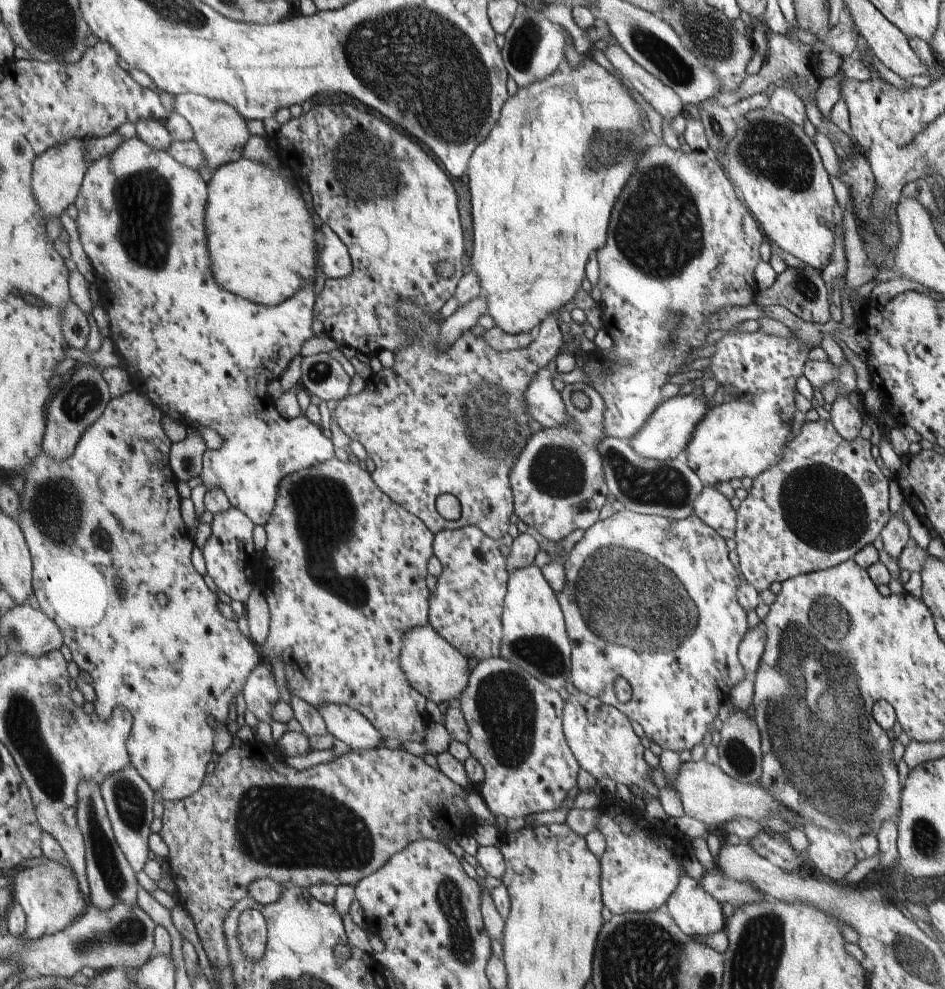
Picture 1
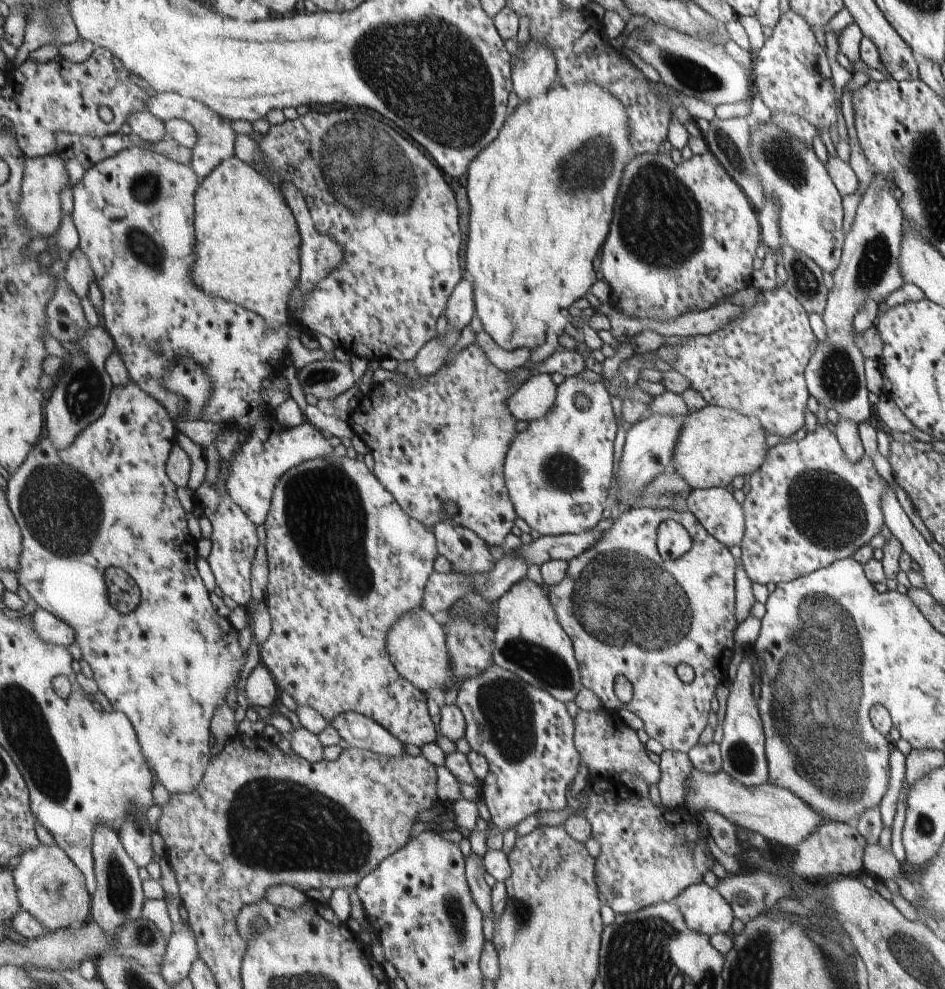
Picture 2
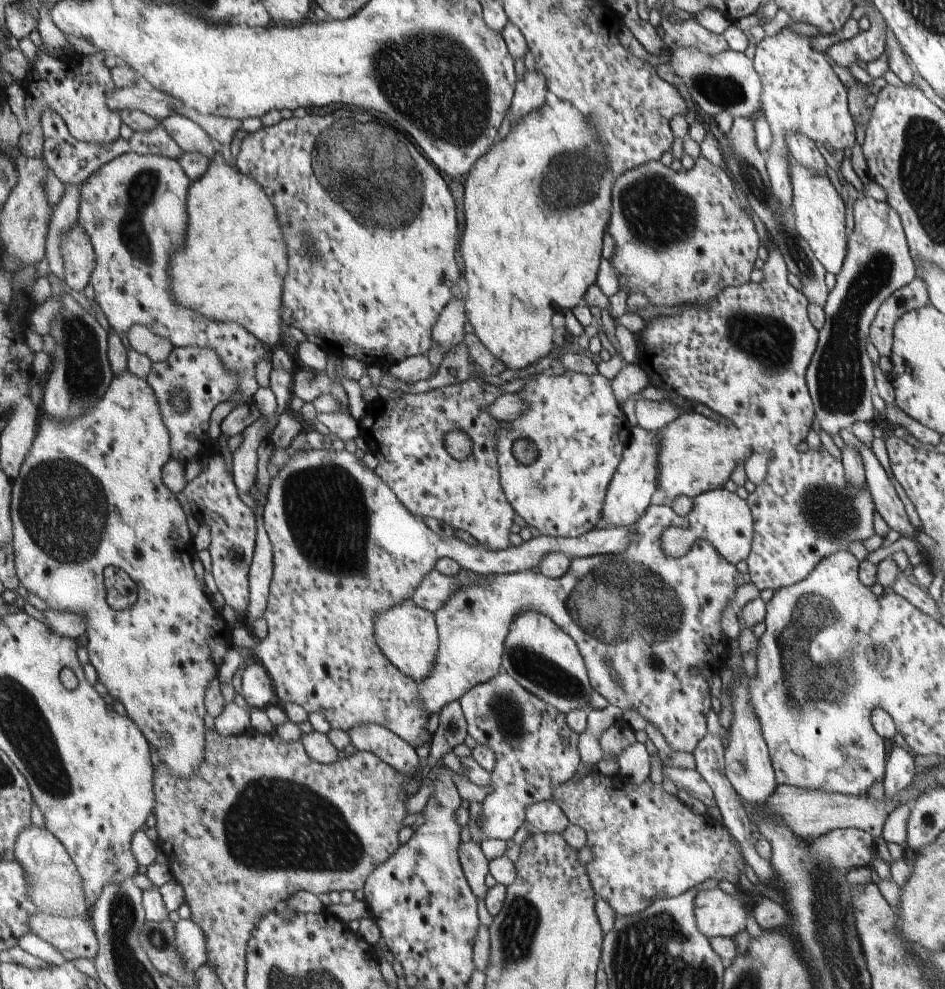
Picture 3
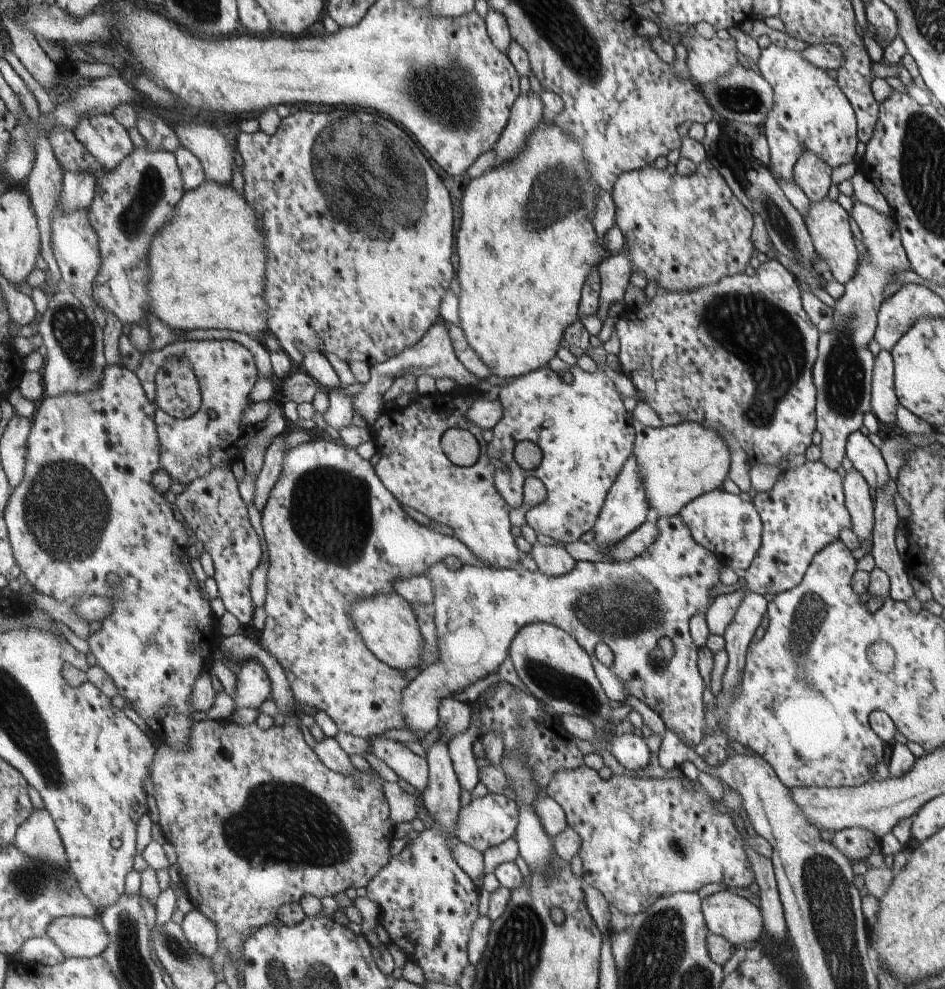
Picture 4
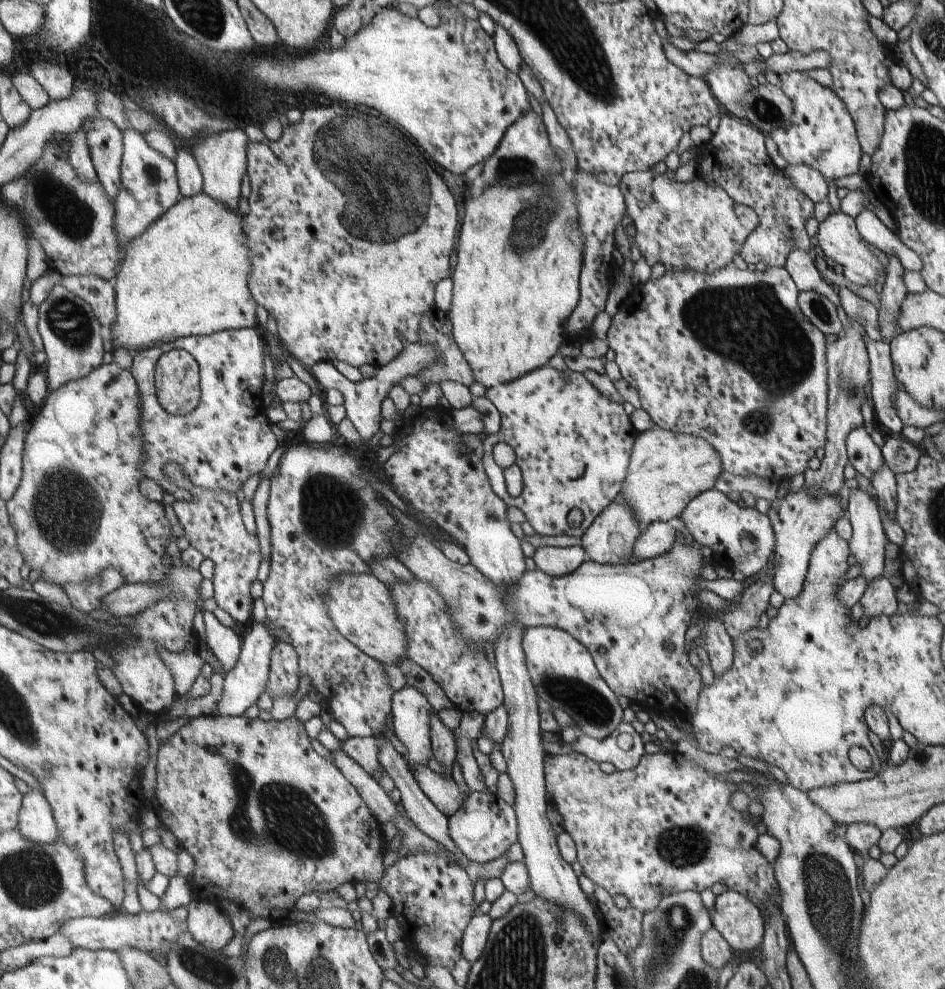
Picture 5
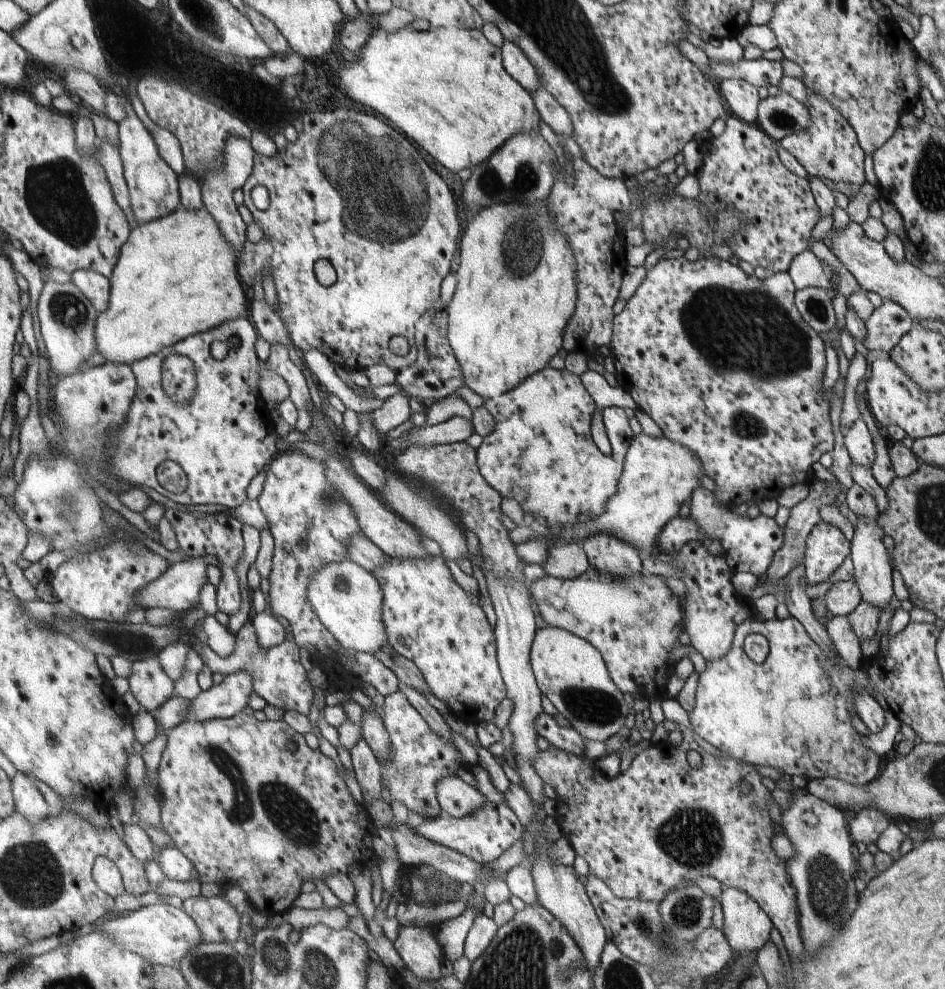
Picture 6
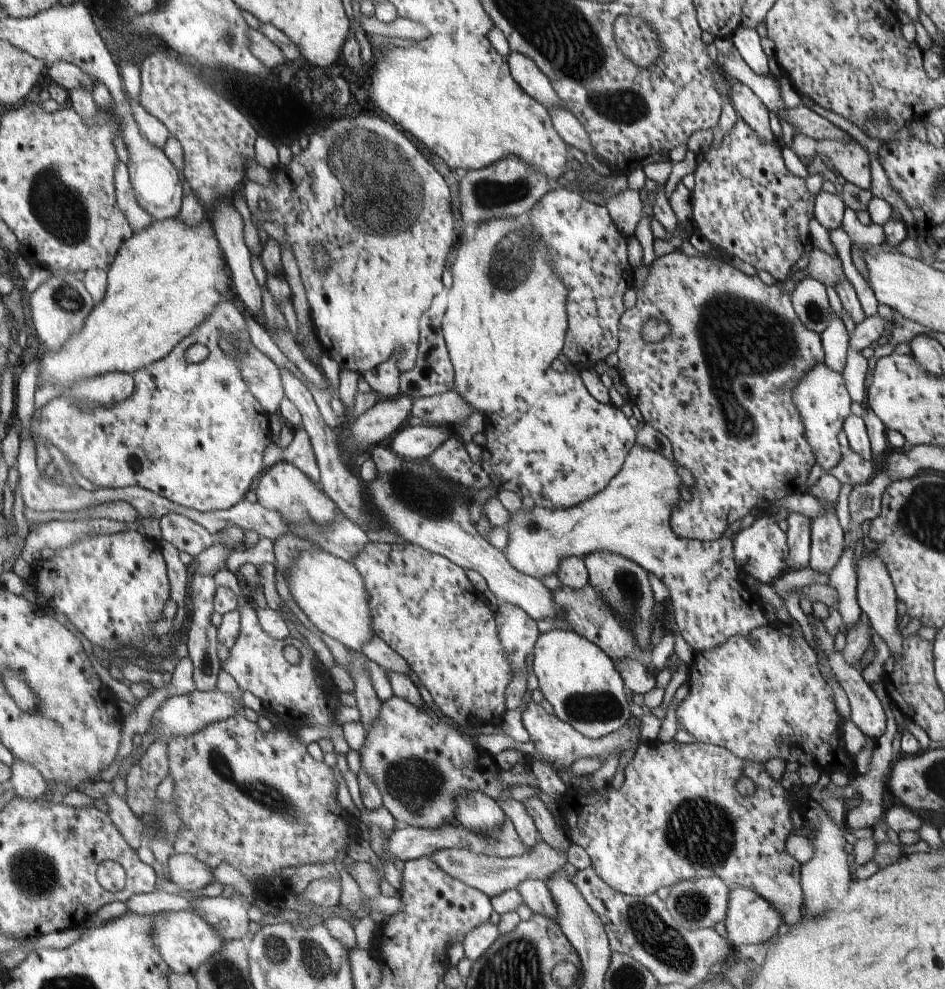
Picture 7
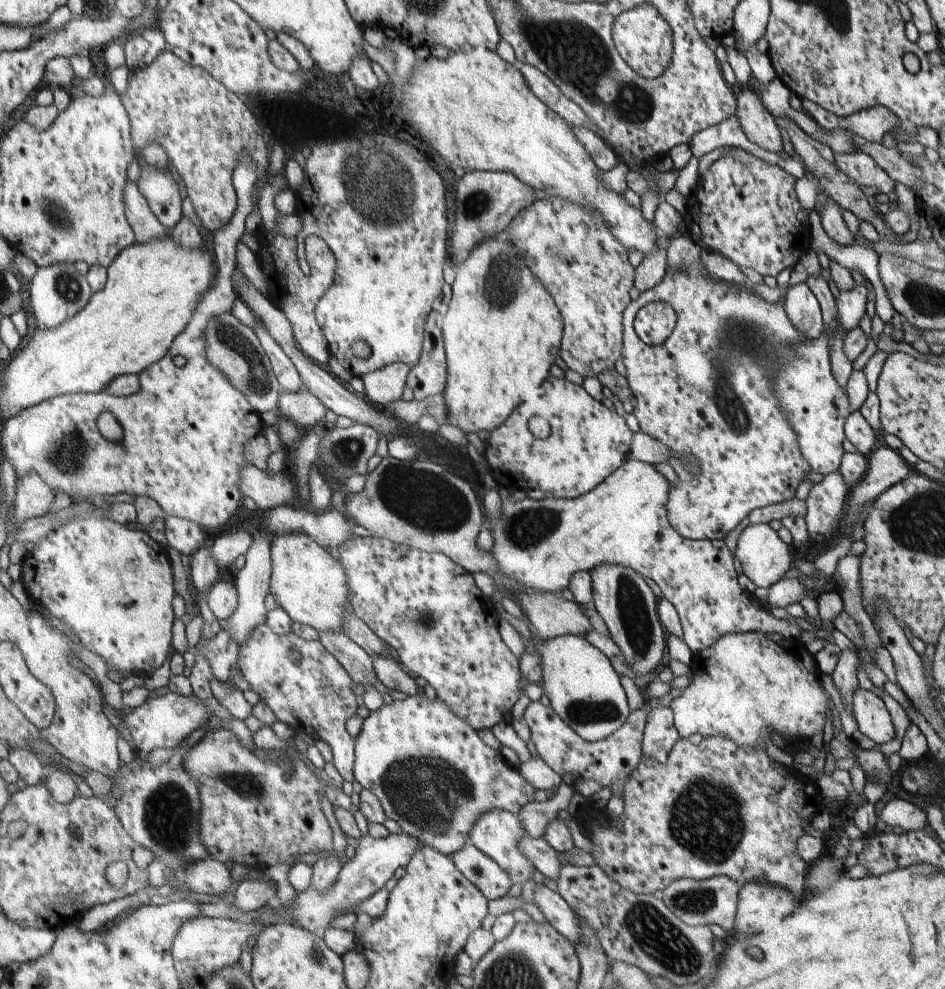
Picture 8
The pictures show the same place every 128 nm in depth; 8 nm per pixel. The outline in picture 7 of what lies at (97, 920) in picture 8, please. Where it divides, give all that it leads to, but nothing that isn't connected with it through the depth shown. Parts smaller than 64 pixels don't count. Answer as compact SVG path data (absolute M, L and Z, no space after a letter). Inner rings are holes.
M156 890L152 893L133 895L124 904L129 913L138 915L152 915L154 913L164 913L165 911L194 912L195 910L193 904L188 899L180 895Z

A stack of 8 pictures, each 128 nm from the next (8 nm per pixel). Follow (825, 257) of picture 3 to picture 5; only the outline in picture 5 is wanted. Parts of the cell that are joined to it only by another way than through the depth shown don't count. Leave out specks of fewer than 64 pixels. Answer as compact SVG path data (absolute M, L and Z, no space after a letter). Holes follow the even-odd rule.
M841 210L836 213L830 212L826 220L820 223L816 238L826 257L832 258L834 262L842 266L843 275L850 284L860 287L872 287L876 285L880 276L887 275L886 268L880 264L874 250L861 238L855 220L843 214Z

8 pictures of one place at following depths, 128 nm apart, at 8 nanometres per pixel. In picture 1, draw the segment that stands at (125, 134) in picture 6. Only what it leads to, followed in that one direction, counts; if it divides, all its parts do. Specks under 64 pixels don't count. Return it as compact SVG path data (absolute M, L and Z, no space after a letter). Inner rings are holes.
M137 136L120 142L120 146L108 156L98 158L88 167L86 178L83 179L83 186L80 187L79 195L75 198L75 205L78 210L77 228L79 230L80 242L84 252L93 265L98 288L102 292L100 305L106 309L110 317L111 339L117 347L121 357L124 369L136 380L136 386L140 392L146 392L149 397L166 416L174 418L186 426L204 426L214 430L222 436L222 446L220 451L206 450L203 454L203 471L201 472L202 485L207 491L214 488L221 489L232 507L239 508L254 524L265 525L271 518L272 511L275 510L276 499L279 496L280 483L286 476L293 472L298 472L303 468L312 468L318 464L328 462L328 458L334 458L334 446L332 442L322 434L322 430L317 424L310 422L306 415L292 420L286 420L280 416L275 409L268 409L268 396L266 396L266 386L272 380L278 380L284 368L300 354L302 344L312 338L312 308L314 308L314 280L300 288L294 296L286 299L278 306L264 306L252 303L242 296L236 296L216 282L212 274L212 260L208 252L208 234L207 234L207 182L196 169L187 165L180 164L168 151L158 150L140 140ZM322 225L322 237L318 244L320 256L316 258L316 262L327 279L339 279L352 272L351 255L347 245L328 225Z

